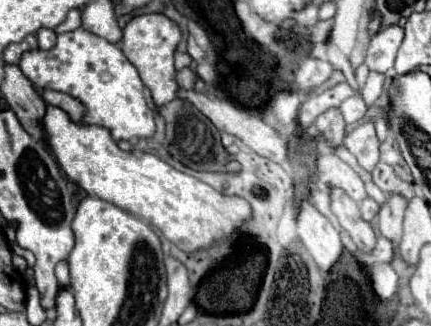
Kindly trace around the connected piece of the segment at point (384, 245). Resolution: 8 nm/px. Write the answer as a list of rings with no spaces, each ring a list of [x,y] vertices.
[[[379,237],[375,249],[373,249],[373,255],[377,257],[375,261],[379,263],[391,263],[391,257],[393,257],[393,243],[387,239],[387,237]]]

